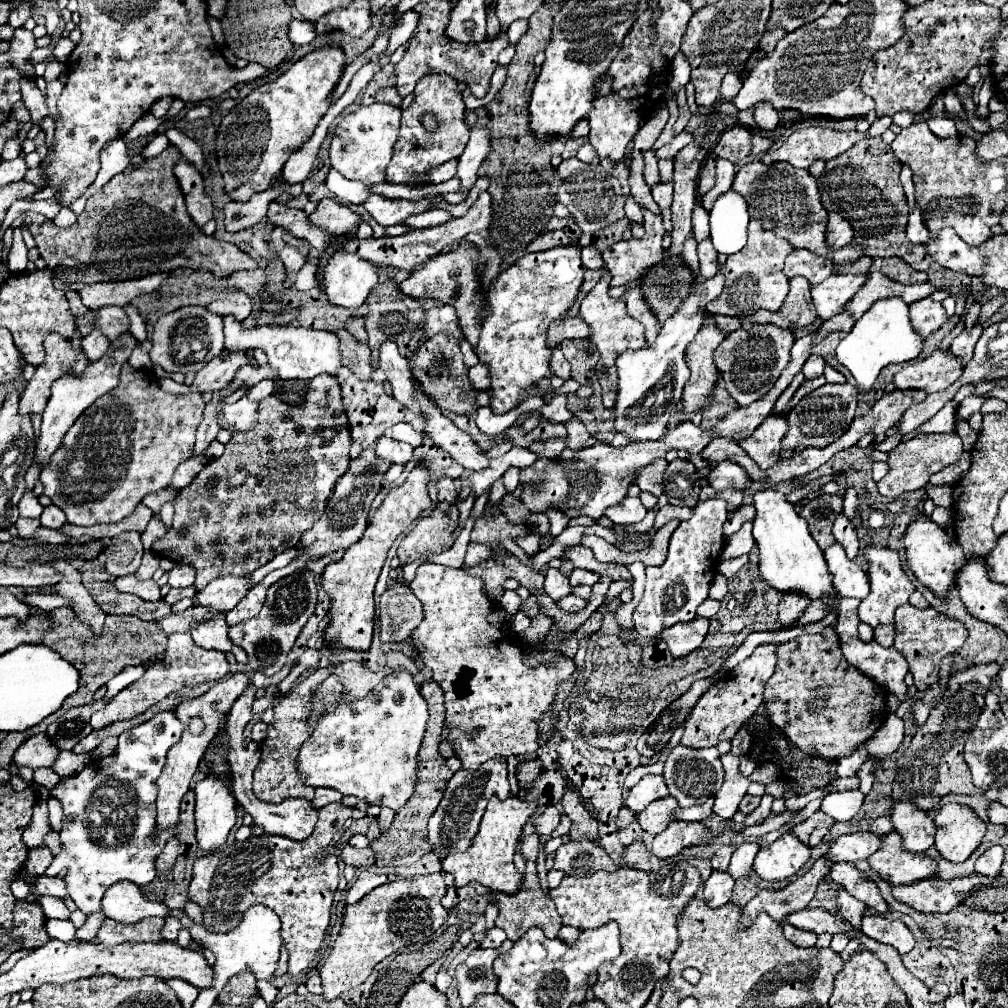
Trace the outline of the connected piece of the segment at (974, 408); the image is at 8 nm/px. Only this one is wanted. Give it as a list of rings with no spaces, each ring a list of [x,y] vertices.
[[[968,396],[964,402],[960,402],[956,418],[970,418],[974,412],[980,412],[984,400],[986,400],[984,396]]]

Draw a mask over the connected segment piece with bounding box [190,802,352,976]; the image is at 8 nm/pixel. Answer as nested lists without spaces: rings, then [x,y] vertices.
[[[330,802],[318,810],[316,828],[304,842],[262,834],[236,842],[228,846],[228,850],[216,850],[198,858],[190,882],[190,900],[204,908],[204,926],[212,932],[228,930],[240,920],[234,912],[244,912],[248,904],[264,904],[280,916],[282,940],[290,956],[288,974],[296,976],[306,970],[320,952],[340,880],[338,858],[328,852],[330,842],[350,816],[352,810],[348,806]]]

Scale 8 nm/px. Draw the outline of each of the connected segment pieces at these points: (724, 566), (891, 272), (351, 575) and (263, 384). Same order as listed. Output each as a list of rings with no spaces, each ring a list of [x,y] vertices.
[[[740,556],[740,558],[732,558],[732,560],[724,560],[724,562],[720,562],[718,564],[718,572],[720,574],[724,574],[726,578],[730,578],[730,576],[734,576],[744,564],[748,562],[748,556]]]
[[[878,256],[878,258],[872,258],[870,272],[880,272],[880,274],[888,276],[890,280],[896,280],[896,282],[902,282],[902,284],[928,280],[928,274],[926,272],[914,270],[910,264],[906,264],[898,256],[890,256],[890,258],[880,258]]]
[[[416,464],[416,468],[408,474],[406,482],[394,490],[390,490],[380,504],[380,508],[374,512],[372,520],[368,522],[362,538],[350,546],[342,560],[332,562],[324,568],[320,584],[328,592],[332,606],[330,606],[330,624],[326,626],[324,638],[334,648],[352,648],[352,650],[368,650],[372,640],[372,628],[374,628],[374,586],[378,580],[378,574],[384,566],[386,554],[390,546],[394,544],[396,536],[404,532],[424,510],[430,508],[430,496],[428,496],[428,482],[430,482],[430,470],[426,464]]]
[[[224,318],[224,334],[226,334],[226,348],[230,352],[260,348],[268,356],[268,366],[276,372],[274,378],[260,380],[248,390],[246,396],[252,402],[262,402],[266,396],[270,396],[276,388],[276,382],[290,380],[290,378],[312,380],[318,374],[336,374],[336,370],[342,366],[340,338],[334,332],[306,330],[306,328],[294,328],[294,326],[262,326],[262,328],[242,330],[240,322],[232,318]]]

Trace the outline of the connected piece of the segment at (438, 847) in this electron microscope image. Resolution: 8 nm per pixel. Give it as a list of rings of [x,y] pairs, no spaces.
[[[492,758],[488,762],[484,762],[478,770],[458,770],[450,782],[448,788],[444,792],[442,802],[438,804],[436,812],[432,814],[430,822],[428,822],[428,840],[434,846],[434,852],[444,858],[448,852],[456,852],[456,850],[464,850],[468,848],[468,844],[472,842],[472,836],[476,836],[478,832],[478,824],[480,818],[484,814],[484,806],[486,800],[496,794],[500,800],[510,796],[510,784],[508,784],[508,770],[506,770],[506,758]]]

